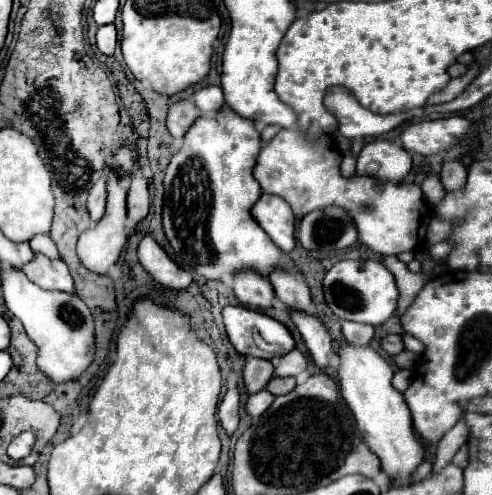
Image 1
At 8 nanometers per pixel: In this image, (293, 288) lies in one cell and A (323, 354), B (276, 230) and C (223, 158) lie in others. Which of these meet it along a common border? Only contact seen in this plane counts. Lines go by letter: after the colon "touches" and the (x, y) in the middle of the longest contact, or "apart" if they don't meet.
A: touches (303, 311)
B: apart
C: touches (280, 269)

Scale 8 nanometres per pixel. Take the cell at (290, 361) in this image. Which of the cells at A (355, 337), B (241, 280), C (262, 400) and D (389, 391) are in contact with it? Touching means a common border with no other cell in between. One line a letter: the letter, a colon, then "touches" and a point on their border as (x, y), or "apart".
A: apart
B: apart
C: apart
D: apart

